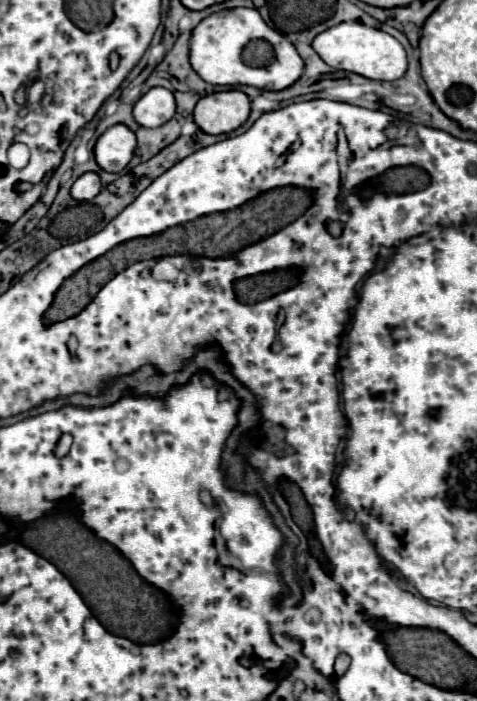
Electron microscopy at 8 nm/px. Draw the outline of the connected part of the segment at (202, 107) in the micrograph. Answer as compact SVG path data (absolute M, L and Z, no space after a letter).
M240 90L216 92L198 100L194 122L206 134L228 134L250 116L250 98Z

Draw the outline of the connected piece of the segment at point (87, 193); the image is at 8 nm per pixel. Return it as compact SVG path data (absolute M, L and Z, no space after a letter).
M86 172L72 184L72 198L80 200L80 202L92 200L94 196L98 196L100 188L102 188L100 176L96 172Z

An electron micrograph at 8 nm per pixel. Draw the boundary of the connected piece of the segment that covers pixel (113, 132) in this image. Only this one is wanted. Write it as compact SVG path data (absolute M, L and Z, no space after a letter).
M126 124L108 128L96 142L96 162L106 172L122 172L136 150L136 136Z

